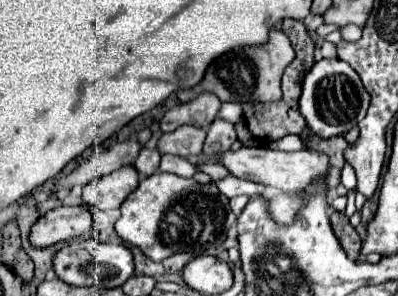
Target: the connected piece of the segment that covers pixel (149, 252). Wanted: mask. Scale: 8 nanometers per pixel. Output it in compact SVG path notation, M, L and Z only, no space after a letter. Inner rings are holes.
M153 173L151 177L145 177L139 181L139 187L135 191L129 193L129 197L123 201L121 205L121 217L115 223L115 231L117 235L139 247L151 261L163 261L171 255L171 249L167 249L165 239L163 239L163 225L159 225L159 217L163 217L163 209L167 209L167 205L171 205L171 201L175 201L175 197L179 197L179 193L199 193L199 189L203 189L203 185L199 185L195 179L183 179L171 173Z

